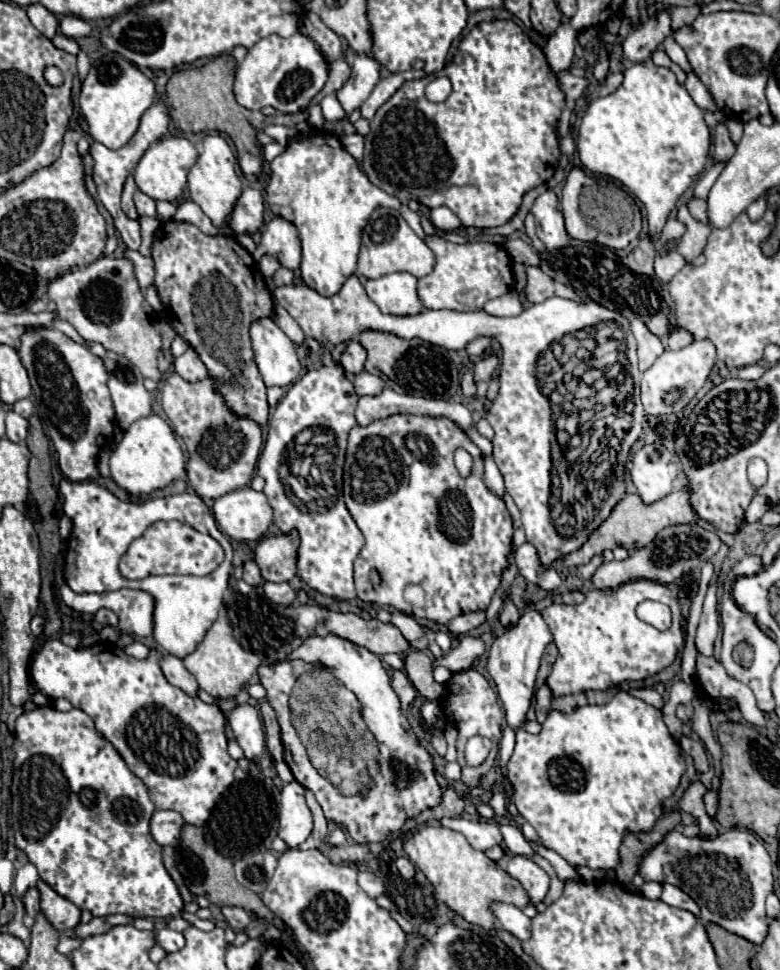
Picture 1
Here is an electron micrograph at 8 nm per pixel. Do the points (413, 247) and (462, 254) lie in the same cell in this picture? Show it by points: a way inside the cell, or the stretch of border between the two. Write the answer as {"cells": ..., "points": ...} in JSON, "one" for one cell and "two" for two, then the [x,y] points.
{"cells":"two","points":[[418,280],[421,277],[425,277],[425,275],[429,275],[435,266],[434,253],[429,249],[426,240]]}

